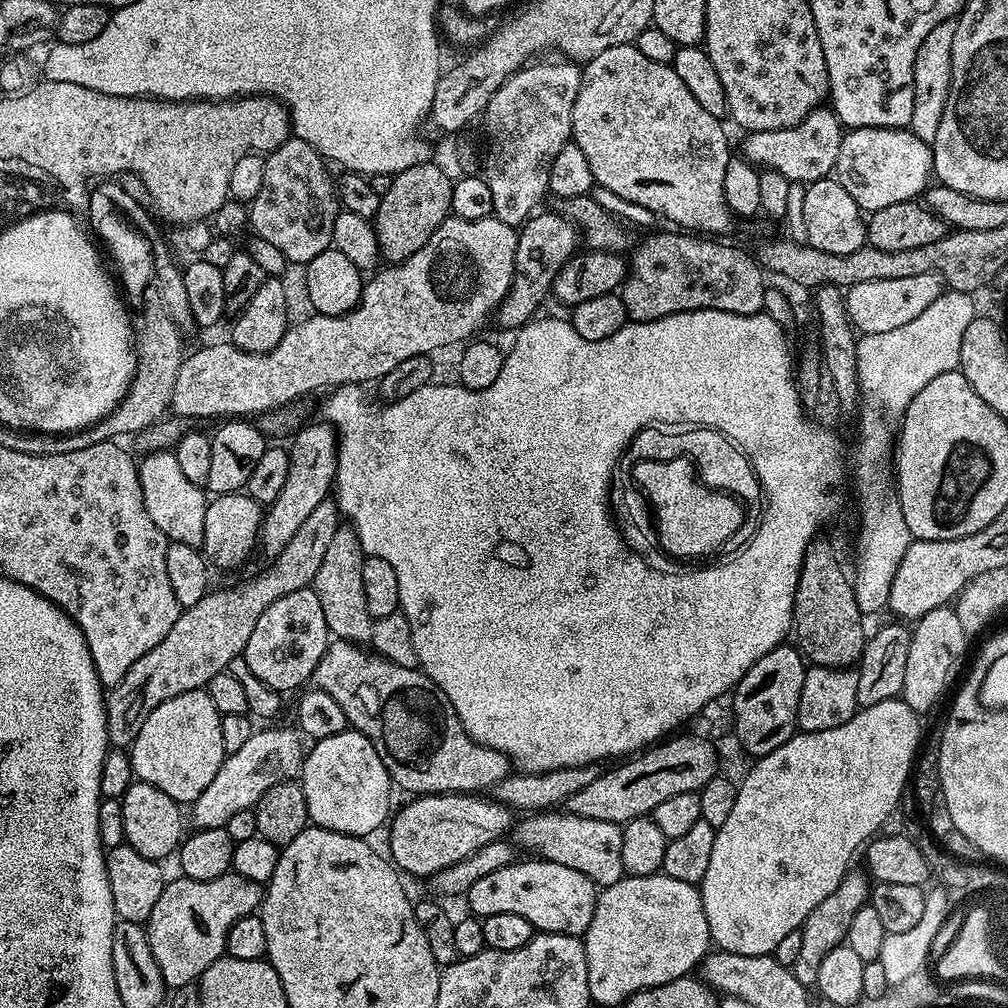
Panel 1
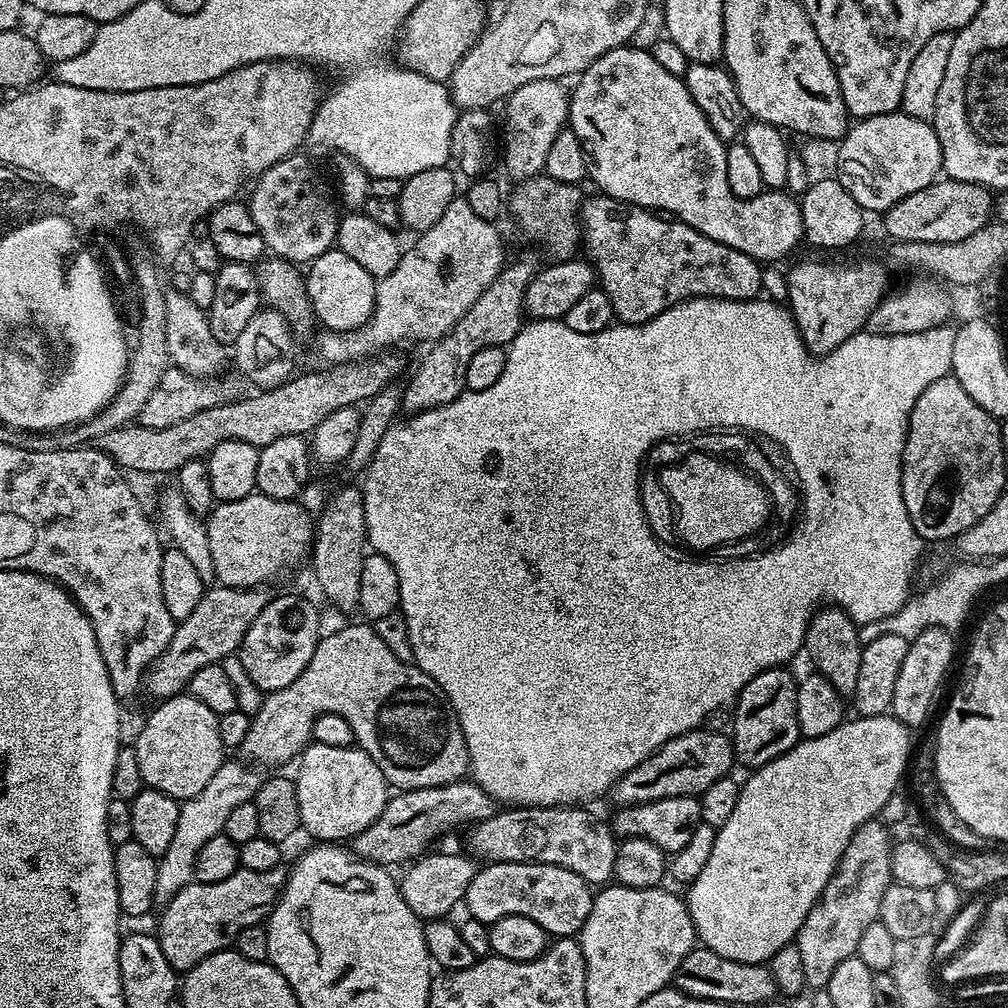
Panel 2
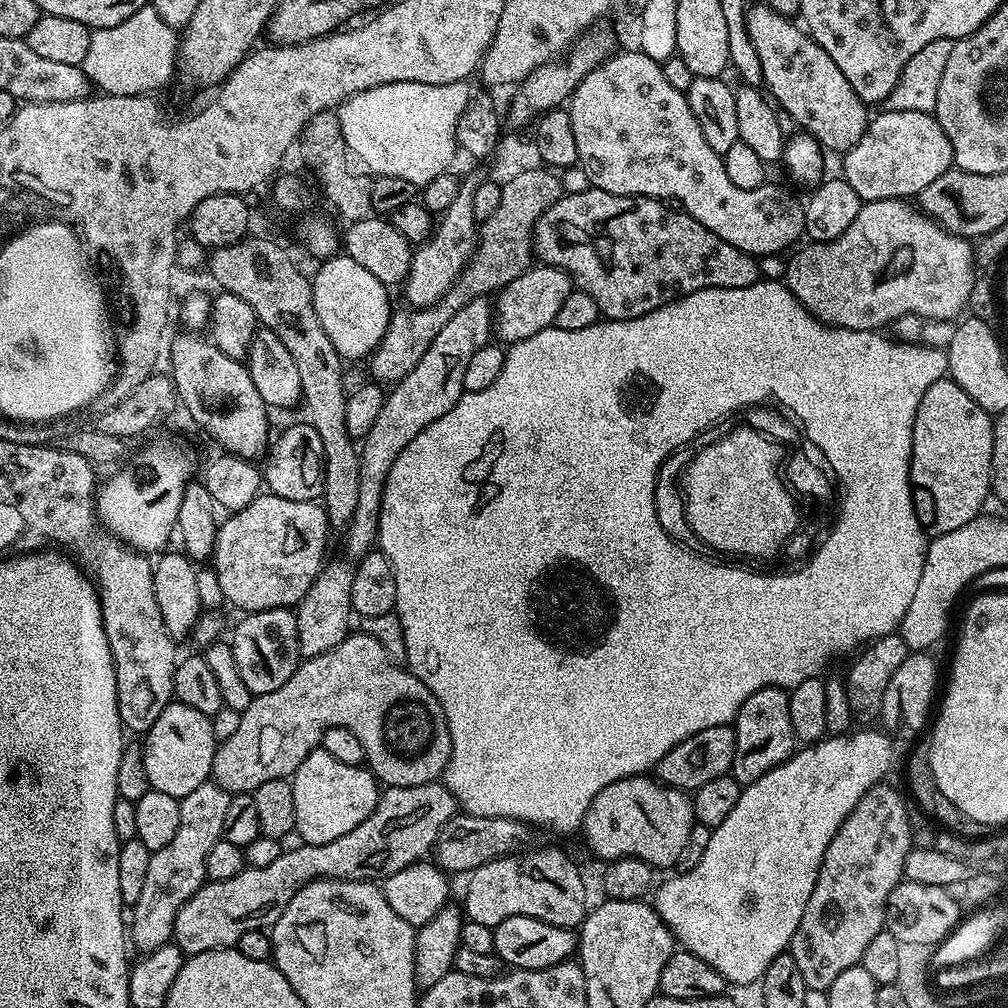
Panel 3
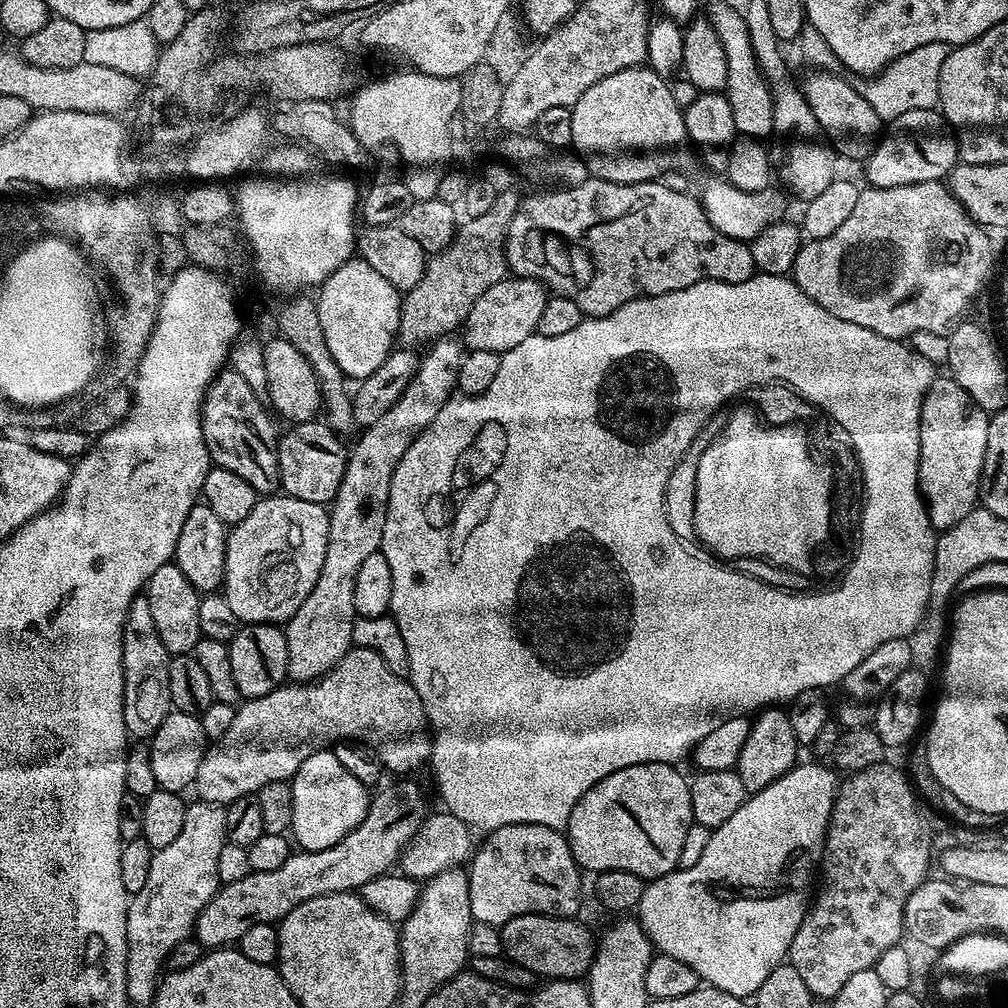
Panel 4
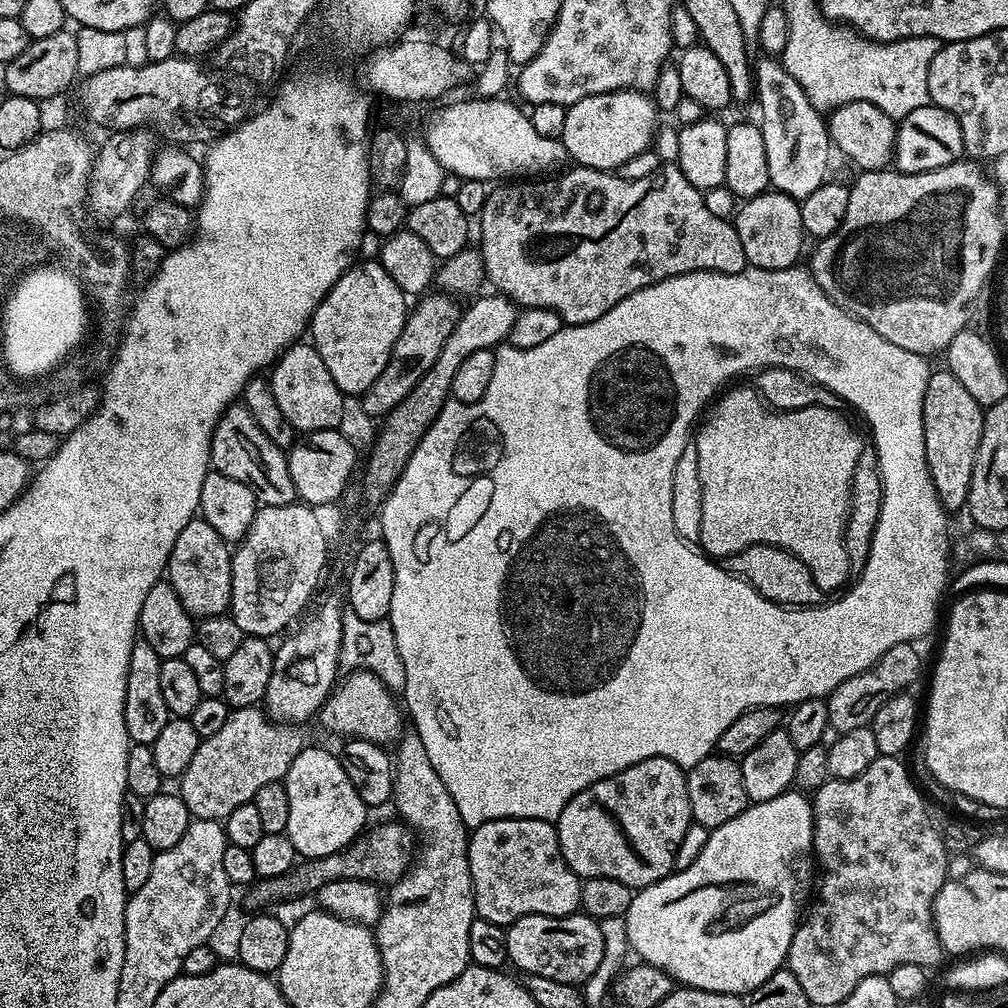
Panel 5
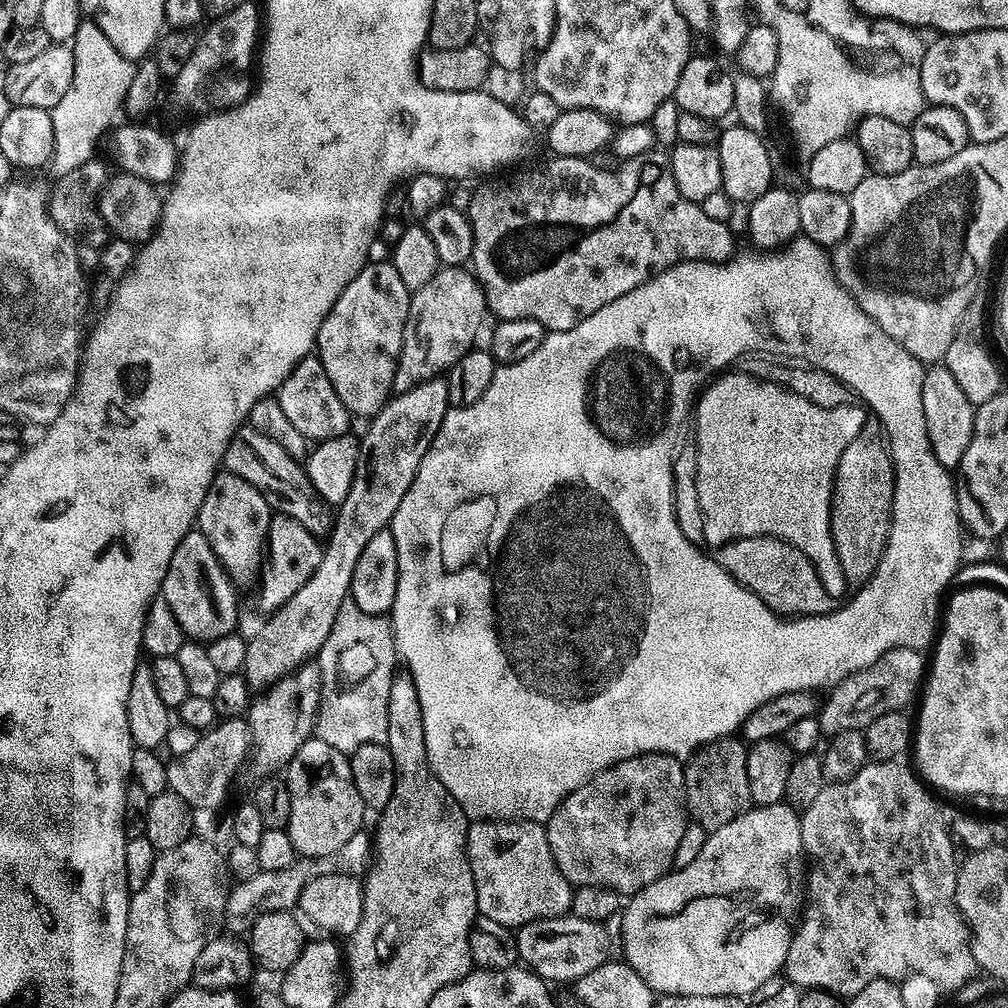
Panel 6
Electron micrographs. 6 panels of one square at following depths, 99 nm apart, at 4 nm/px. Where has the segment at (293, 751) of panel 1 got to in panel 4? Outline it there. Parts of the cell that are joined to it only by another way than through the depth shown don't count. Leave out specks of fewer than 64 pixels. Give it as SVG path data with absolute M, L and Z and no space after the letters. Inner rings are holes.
M201 799L195 803L188 804L182 834L178 834L170 846L153 851L150 875L142 890L135 892L128 901L126 994L132 1006L151 1005L155 1001L168 956L178 942L193 935L198 914L222 887L218 878L218 853L226 843L226 814L221 805L208 804Z

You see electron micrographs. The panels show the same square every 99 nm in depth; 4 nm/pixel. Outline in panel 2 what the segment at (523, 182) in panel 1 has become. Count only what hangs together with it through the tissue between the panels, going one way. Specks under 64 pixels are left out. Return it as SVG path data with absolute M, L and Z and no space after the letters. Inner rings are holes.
M539 80L538 82L526 82L514 94L508 97L504 108L504 168L513 182L521 182L532 176L539 176L544 172L546 153L550 151L550 145L554 138L568 124L568 101L570 99L569 89L563 88L560 80Z

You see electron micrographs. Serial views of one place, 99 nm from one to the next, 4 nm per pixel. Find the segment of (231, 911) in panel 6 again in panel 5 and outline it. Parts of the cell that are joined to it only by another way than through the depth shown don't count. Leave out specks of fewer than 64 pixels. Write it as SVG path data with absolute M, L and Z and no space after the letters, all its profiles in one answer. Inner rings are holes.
M395 823L382 824L372 833L369 831L363 837L364 844L356 842L345 848L343 852L335 852L317 860L304 860L297 863L296 867L285 876L269 880L261 879L247 889L249 902L260 906L270 903L271 900L288 900L291 896L302 895L303 892L314 894L319 888L326 886L326 882L335 880L370 880L381 886L391 885L412 867L414 853L418 848L417 837L403 823Z

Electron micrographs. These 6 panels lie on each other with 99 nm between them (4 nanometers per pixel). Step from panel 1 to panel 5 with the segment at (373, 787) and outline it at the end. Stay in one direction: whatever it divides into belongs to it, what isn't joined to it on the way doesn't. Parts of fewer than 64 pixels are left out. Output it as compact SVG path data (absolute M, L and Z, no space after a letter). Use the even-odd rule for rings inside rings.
M305 746L298 754L298 758L290 762L290 770L284 775L282 783L286 790L286 798L290 798L290 822L287 834L290 842L294 842L297 857L317 860L335 852L343 852L365 831L364 823L368 820L370 809L362 802L362 798L358 798L358 790L354 790L354 782L350 782L350 777L346 775L346 770L335 751L327 752L324 748Z

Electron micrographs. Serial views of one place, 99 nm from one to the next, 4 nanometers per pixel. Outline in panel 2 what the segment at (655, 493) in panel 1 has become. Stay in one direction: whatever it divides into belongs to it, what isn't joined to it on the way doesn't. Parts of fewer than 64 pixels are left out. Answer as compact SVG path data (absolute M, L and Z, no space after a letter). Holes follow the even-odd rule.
M689 451L681 464L671 464L660 472L660 481L676 510L676 535L692 548L716 548L719 544L744 540L754 535L767 522L768 516L770 520L770 499L764 485L755 476L719 455Z

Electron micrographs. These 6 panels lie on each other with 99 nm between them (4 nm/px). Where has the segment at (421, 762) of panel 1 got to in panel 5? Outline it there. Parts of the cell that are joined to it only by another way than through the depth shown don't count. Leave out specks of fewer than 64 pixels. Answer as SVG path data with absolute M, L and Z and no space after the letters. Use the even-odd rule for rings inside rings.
M352 670L347 673L348 677L341 679L328 696L327 702L318 713L318 721L324 728L329 728L332 732L337 732L340 738L355 738L358 740L369 740L381 746L392 746L399 741L406 731L406 716L402 711L402 704L396 700L388 687L380 681L379 676L372 672L363 670ZM260 706L229 711L226 726L218 734L201 739L190 766L178 777L178 794L186 802L188 813L197 820L222 822L230 810L252 803L264 784L283 781L290 762L306 746L300 732L303 731L295 724L277 723Z

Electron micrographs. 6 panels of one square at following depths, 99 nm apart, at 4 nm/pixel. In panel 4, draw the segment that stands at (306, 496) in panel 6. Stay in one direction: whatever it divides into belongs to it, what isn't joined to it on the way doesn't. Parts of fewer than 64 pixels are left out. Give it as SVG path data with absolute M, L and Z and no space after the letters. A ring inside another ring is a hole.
M235 370L221 371L204 393L204 441L208 447L208 459L215 467L238 474L238 478L250 482L257 494L276 494L281 491L276 461L278 432L272 429L273 417L268 417L263 407L265 405L261 397L256 396L250 386L246 386L246 378L242 378L242 374Z

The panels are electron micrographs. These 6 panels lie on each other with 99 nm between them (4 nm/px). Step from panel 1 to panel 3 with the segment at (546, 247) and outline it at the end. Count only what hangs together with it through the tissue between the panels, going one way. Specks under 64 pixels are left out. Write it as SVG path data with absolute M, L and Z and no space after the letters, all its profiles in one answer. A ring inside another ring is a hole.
M479 296L466 302L466 306L462 306L462 310L458 310L458 314L454 314L454 318L446 322L446 326L442 326L438 338L430 342L430 350L422 354L418 366L414 366L410 374L406 374L391 385L390 391L385 395L384 405L378 410L378 419L363 436L358 448L360 454L358 502L354 506L354 514L350 522L342 532L344 552L349 556L349 561L359 560L377 543L384 483L390 474L390 466L394 466L394 458L398 458L400 451L410 446L414 438L418 438L422 429L430 426L430 422L438 422L438 418L442 418L442 414L446 414L446 410L450 410L454 402L458 402L458 398L464 395L462 377L466 375L466 366L474 350L490 343L493 332L493 301L487 296Z

